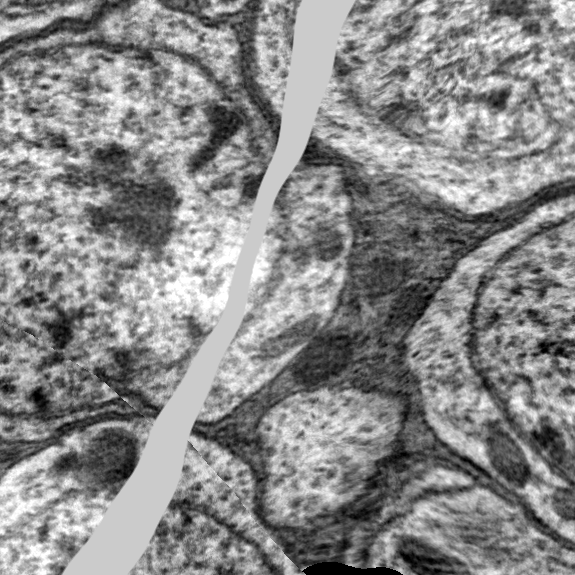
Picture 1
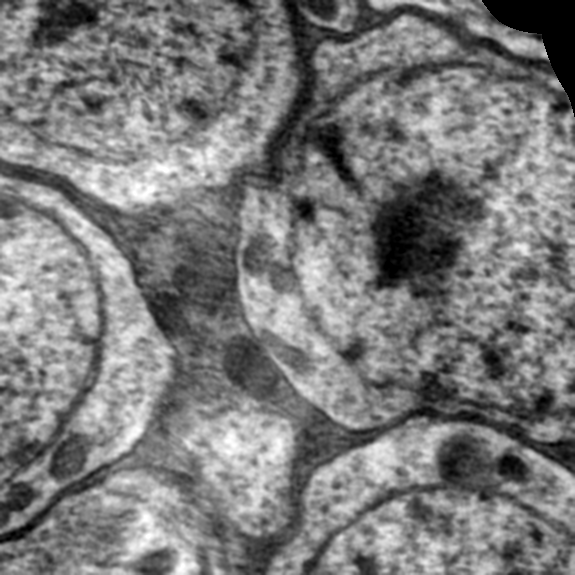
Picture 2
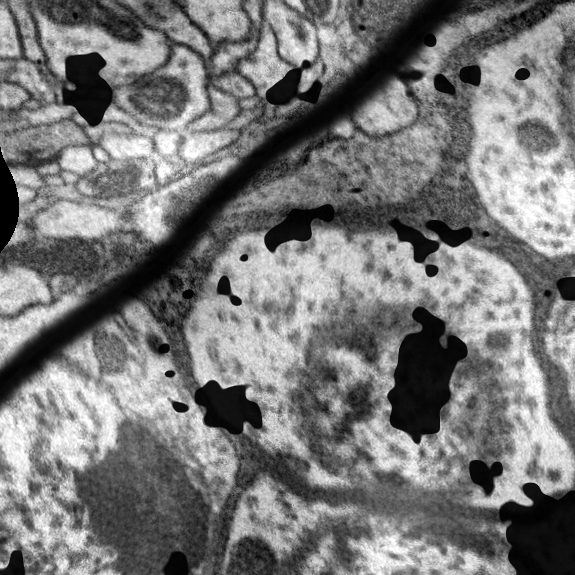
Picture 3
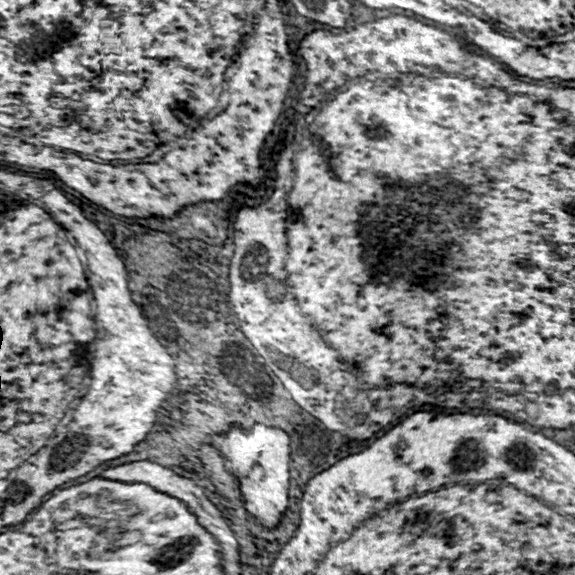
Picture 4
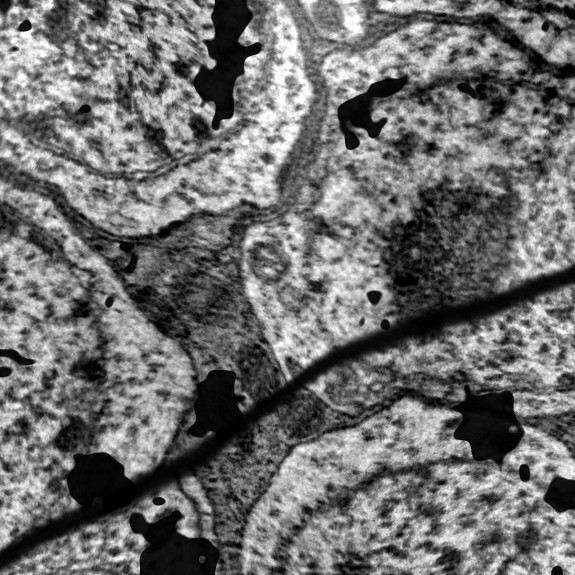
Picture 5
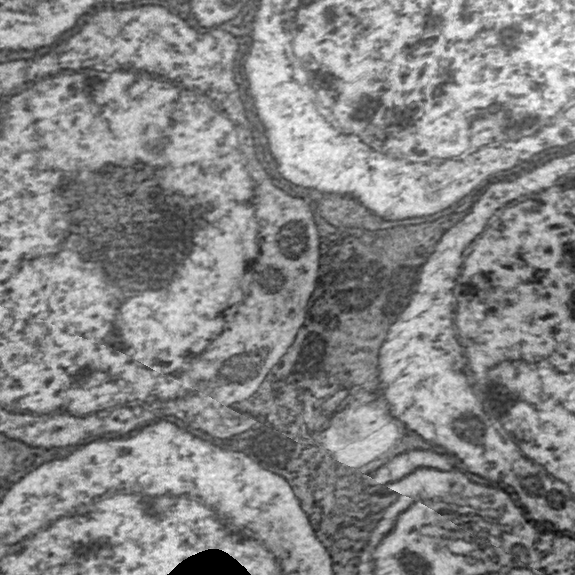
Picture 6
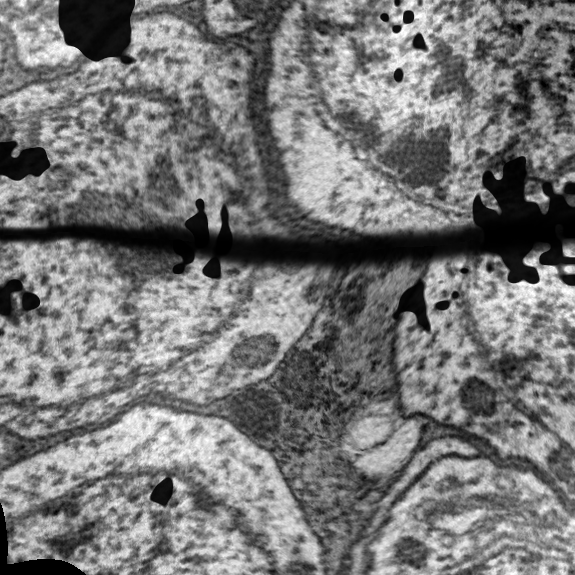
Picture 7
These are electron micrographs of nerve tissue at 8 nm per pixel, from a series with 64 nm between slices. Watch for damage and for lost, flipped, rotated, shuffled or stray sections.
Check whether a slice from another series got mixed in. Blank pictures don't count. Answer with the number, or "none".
3

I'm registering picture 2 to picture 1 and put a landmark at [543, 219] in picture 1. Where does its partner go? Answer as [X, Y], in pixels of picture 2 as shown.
[52, 205]

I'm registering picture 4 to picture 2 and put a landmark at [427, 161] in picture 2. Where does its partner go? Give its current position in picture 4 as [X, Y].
[419, 163]

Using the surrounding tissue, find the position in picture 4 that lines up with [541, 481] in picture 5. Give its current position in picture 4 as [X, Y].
[562, 510]

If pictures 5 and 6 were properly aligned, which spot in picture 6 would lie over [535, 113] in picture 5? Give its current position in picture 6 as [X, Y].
[52, 96]

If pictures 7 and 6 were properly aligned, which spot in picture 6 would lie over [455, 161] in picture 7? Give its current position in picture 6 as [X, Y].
[433, 118]

